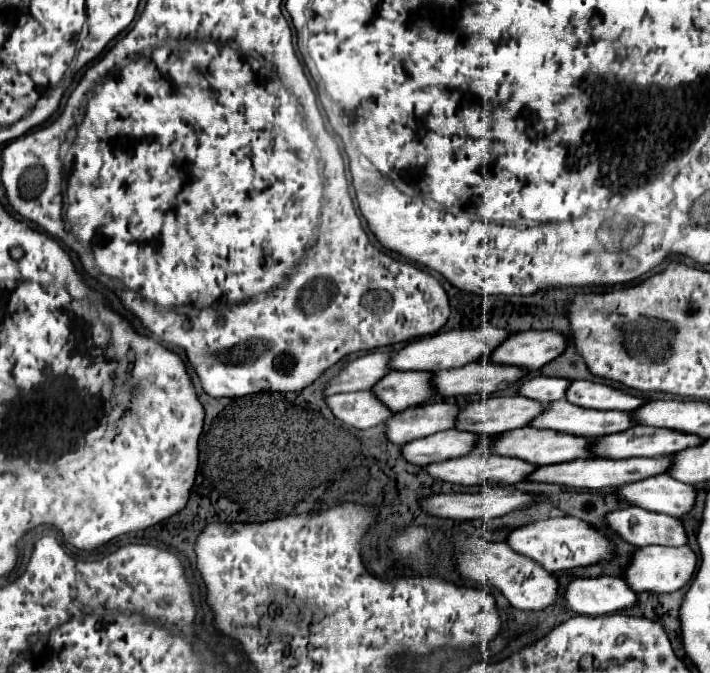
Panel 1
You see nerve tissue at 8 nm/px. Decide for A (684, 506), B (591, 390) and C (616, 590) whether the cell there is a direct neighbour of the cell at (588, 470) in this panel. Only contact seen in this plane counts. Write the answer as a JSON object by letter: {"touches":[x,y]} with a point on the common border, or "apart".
{"A":{"touches":[642,479]},"B":"apart","C":"apart"}

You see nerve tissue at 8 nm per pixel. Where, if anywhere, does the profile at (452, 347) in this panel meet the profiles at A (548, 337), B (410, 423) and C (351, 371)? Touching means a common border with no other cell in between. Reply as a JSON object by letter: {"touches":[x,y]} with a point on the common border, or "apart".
{"A":{"touches":[498,346]},"B":"apart","C":{"touches":[389,362]}}

